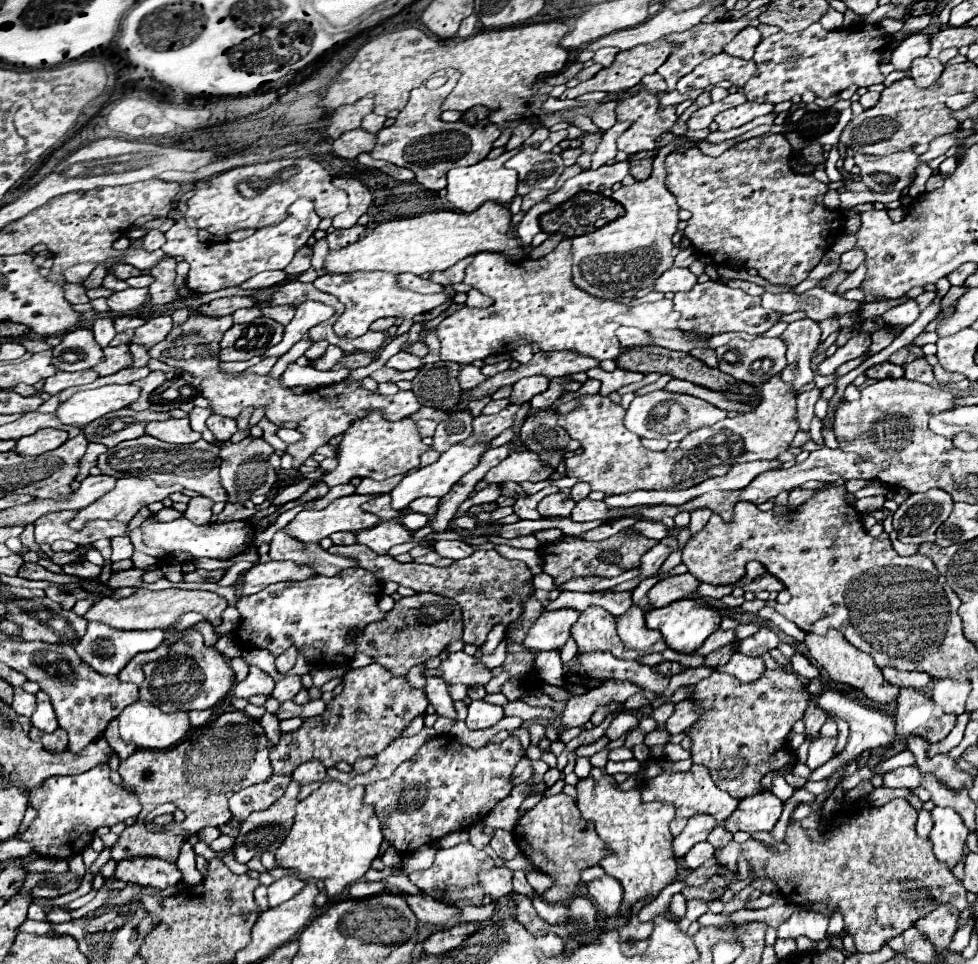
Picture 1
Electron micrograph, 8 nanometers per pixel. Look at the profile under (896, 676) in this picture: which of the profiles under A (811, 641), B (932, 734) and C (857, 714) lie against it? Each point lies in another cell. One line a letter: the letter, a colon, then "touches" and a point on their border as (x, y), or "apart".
A: touches (889, 681)
B: touches (912, 687)
C: apart

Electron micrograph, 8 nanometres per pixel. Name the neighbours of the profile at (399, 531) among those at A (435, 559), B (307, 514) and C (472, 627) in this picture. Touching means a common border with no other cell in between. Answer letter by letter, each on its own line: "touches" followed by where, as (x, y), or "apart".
A: apart
B: touches (369, 527)
C: touches (371, 549)

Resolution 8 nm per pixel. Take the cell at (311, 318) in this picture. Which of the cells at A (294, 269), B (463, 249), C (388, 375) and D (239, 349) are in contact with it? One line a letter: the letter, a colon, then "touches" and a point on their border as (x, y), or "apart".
A: apart
B: apart
C: apart
D: touches (276, 343)

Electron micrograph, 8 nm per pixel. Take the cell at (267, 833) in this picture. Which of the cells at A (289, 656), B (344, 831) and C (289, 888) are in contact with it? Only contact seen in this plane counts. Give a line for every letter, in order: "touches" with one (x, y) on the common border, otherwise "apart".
A: apart
B: touches (291, 826)
C: apart

